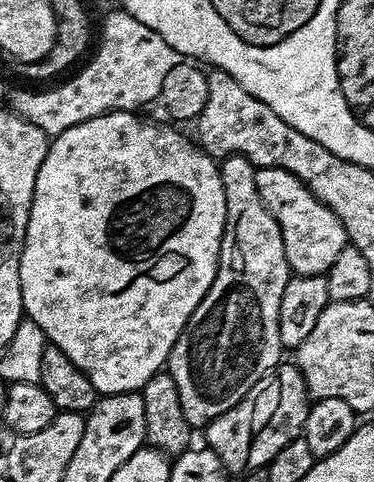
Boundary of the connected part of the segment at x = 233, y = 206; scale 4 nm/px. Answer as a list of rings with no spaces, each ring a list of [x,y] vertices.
[[[227,155],[225,159],[221,160],[218,172],[220,173],[220,181],[224,185],[224,201],[226,202],[226,228],[222,234],[218,272],[204,297],[204,301],[200,301],[200,305],[196,305],[188,325],[184,325],[184,329],[180,333],[168,360],[170,376],[172,381],[176,381],[176,389],[180,392],[180,405],[184,409],[184,417],[190,422],[191,428],[194,429],[205,428],[207,423],[212,422],[216,417],[220,417],[220,413],[228,413],[228,409],[235,407],[254,388],[256,381],[263,379],[268,372],[278,366],[283,358],[282,354],[284,354],[284,348],[280,341],[280,321],[278,320],[280,297],[284,297],[284,285],[288,285],[288,281],[292,277],[288,257],[284,257],[284,237],[280,237],[280,225],[276,225],[276,217],[272,217],[272,213],[264,205],[264,201],[260,197],[260,189],[256,189],[256,168],[254,164],[249,163],[243,155]]]

